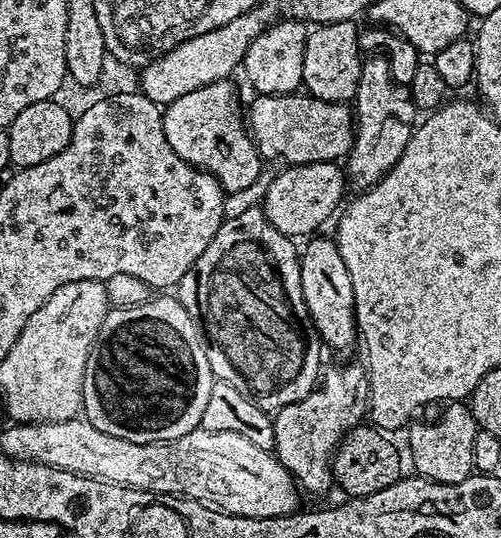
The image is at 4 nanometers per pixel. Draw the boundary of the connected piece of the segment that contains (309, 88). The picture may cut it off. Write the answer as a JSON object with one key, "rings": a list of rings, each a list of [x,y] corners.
{"rings":[[[353,21],[332,22],[329,25],[317,25],[307,39],[307,51],[303,55],[304,92],[310,97],[324,101],[349,103],[356,98],[361,74],[361,37],[357,34]]]}

